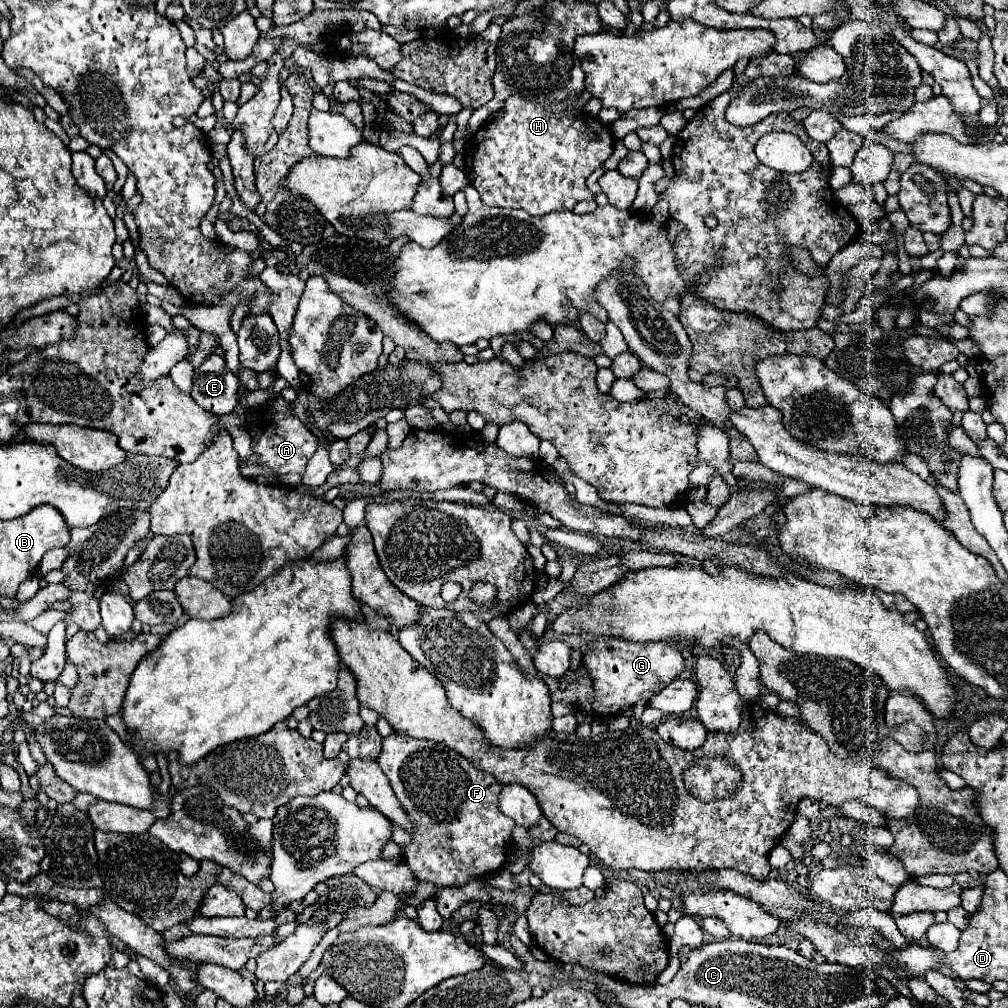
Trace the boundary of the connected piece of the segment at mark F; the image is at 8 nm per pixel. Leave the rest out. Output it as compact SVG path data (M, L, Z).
M398 731L382 741L382 751L376 761L390 779L390 785L412 823L412 841L402 845L402 859L414 871L418 881L430 881L436 887L462 887L474 877L486 877L504 867L516 823L498 807L498 795L504 787L500 781L474 767L468 759L446 745L414 739Z

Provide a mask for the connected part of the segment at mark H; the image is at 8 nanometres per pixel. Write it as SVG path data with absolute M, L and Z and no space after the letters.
M510 95L504 101L502 117L488 121L466 141L464 155L472 163L466 165L466 175L486 205L524 209L526 213L540 217L552 211L574 209L578 201L594 199L592 191L586 187L586 179L612 155L614 137L610 127L604 125L598 117L584 115L584 111L576 111L576 115L566 115L578 99L580 95L568 95L564 101L558 103L532 103L530 99L524 99L520 95Z

